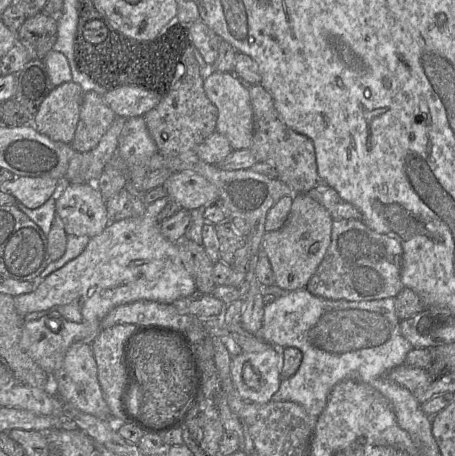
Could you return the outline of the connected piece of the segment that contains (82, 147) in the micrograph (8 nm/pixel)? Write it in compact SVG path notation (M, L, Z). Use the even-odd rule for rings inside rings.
M94 91L84 92L79 120L70 143L73 150L77 153L85 153L96 147L115 117L102 95Z

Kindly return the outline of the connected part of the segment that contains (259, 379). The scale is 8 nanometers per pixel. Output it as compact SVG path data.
M271 345L262 352L243 352L233 357L230 371L244 400L266 404L279 389L281 366L281 350Z

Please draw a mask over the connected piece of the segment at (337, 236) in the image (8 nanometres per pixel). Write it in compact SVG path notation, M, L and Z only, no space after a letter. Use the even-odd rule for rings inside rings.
M333 220L330 245L305 288L329 300L368 301L395 297L404 288L400 276L402 254L402 246L395 237L371 230L362 220Z

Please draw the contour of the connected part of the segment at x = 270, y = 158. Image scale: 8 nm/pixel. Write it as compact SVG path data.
M260 84L247 85L253 111L254 132L249 147L256 162L266 162L277 171L277 178L294 193L307 193L323 184L317 172L313 143L306 136L295 132L281 120L271 95Z

